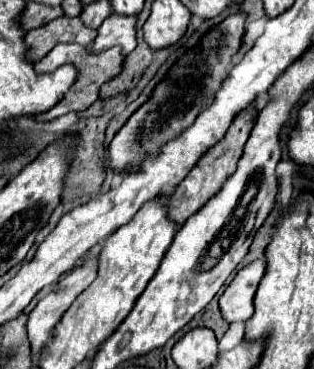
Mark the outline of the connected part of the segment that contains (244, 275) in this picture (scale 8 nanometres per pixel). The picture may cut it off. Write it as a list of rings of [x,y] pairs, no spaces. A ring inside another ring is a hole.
[[[264,260],[242,268],[220,296],[220,312],[226,322],[246,322],[254,314],[254,294],[264,276]]]

